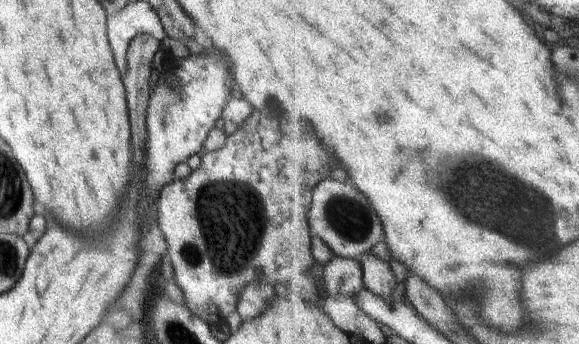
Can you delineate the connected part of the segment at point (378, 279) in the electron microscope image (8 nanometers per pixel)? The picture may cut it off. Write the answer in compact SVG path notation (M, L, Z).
M369 253L360 259L360 264L364 275L364 286L380 296L390 298L399 284L390 262Z

